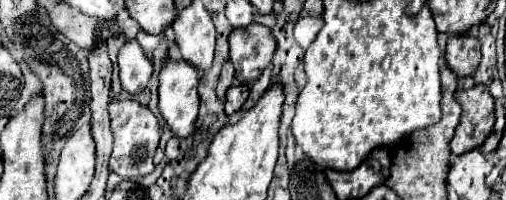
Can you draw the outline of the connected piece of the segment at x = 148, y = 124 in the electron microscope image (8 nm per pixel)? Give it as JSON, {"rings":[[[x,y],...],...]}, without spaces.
{"rings":[[[120,99],[110,103],[110,131],[114,135],[114,147],[110,157],[110,171],[120,175],[122,179],[146,177],[154,171],[154,153],[160,141],[160,123],[156,115],[132,99]]]}

